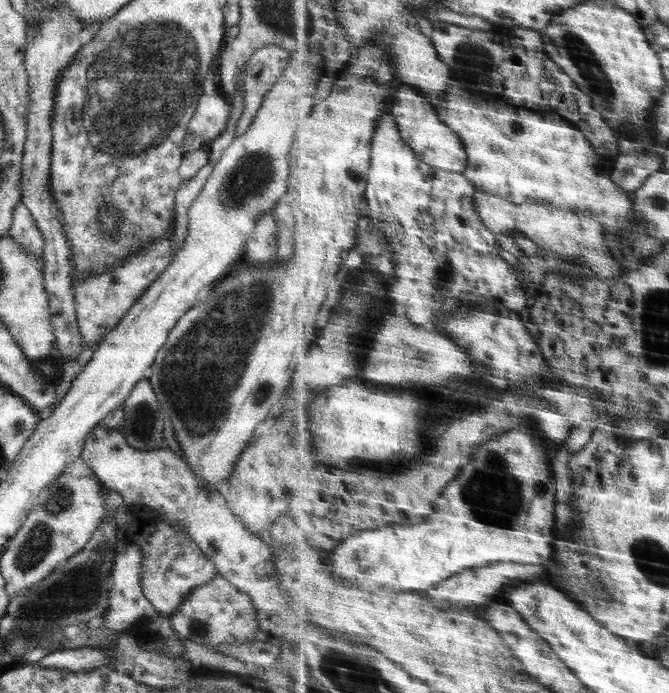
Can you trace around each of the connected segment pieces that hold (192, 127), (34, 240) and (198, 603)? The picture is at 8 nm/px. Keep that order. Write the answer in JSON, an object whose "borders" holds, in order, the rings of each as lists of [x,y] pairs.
{"borders":[[[[202,94],[182,139],[182,156],[192,150],[207,148],[226,129],[230,116],[235,115],[223,94]]],[[[18,201],[14,207],[12,225],[7,231],[7,236],[12,238],[16,244],[20,244],[24,250],[28,250],[28,254],[34,254],[34,258],[43,262],[44,237],[38,229],[34,217],[22,201]]],[[[216,574],[212,582],[192,588],[192,592],[182,598],[180,606],[169,615],[172,629],[180,638],[191,640],[217,651],[219,646],[236,646],[259,639],[266,639],[259,624],[259,614],[251,598],[238,590],[222,575]]]]}

